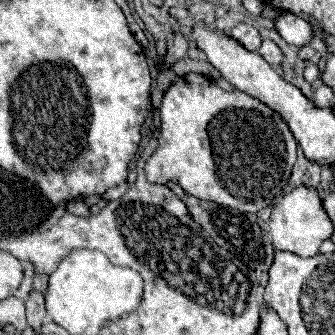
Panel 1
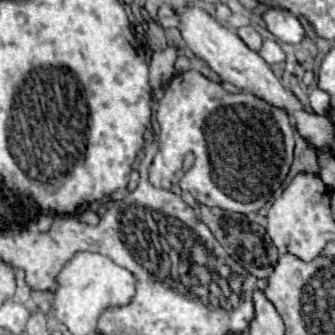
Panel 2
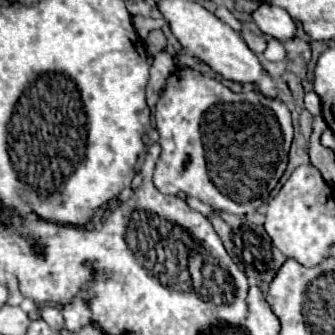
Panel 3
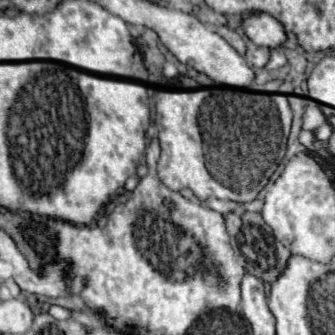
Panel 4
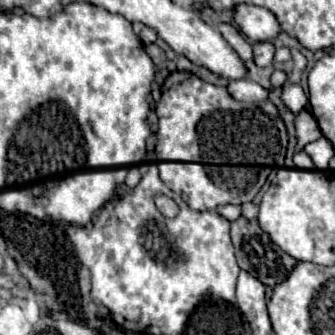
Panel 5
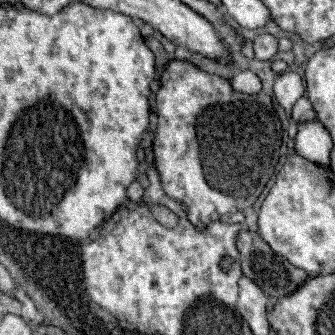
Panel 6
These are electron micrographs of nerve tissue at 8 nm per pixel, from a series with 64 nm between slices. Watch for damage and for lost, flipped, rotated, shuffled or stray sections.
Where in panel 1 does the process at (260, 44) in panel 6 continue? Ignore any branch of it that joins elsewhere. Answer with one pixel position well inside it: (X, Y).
(248, 36)

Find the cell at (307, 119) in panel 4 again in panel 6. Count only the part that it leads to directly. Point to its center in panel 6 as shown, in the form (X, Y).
(303, 111)

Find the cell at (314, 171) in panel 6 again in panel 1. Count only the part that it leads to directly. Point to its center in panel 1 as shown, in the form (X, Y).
(298, 224)

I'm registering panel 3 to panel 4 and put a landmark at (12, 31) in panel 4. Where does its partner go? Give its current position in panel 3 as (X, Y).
(13, 24)

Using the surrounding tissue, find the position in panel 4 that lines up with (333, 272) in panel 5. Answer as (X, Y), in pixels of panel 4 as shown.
(334, 272)

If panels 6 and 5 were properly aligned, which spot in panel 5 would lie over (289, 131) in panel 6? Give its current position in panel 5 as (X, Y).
(290, 141)

